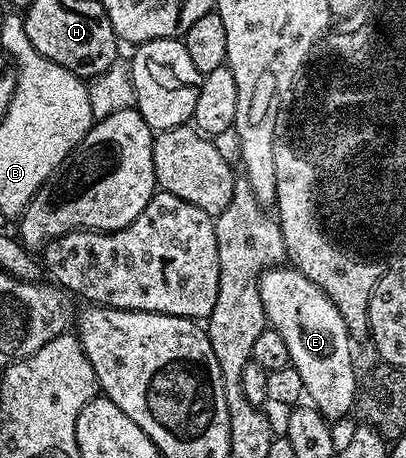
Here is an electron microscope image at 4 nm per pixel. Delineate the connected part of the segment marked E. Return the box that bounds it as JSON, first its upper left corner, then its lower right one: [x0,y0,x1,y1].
[259,265,357,418]

